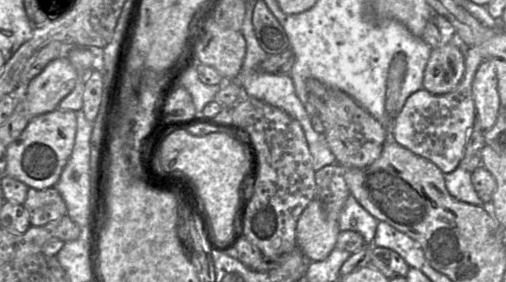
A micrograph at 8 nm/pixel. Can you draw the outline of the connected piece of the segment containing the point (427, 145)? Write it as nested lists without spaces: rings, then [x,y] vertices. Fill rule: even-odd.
[[[478,47],[465,48],[465,73],[456,89],[441,95],[431,94],[425,89],[411,94],[394,119],[391,138],[402,147],[435,164],[444,174],[459,167],[469,131],[476,119],[472,82],[483,60],[483,54]]]

